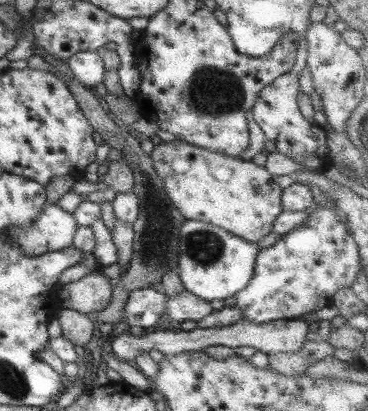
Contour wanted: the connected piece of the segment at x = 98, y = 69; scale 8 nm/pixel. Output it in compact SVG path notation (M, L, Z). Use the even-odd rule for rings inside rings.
M79 51L71 55L67 62L73 77L83 86L93 87L103 81L104 65L96 52Z

